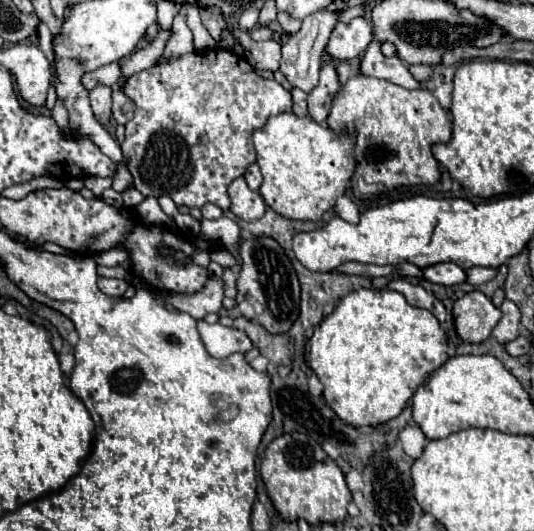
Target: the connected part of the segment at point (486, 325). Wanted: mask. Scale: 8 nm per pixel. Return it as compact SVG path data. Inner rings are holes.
M474 290L454 302L452 316L458 336L464 342L480 344L490 336L492 328L502 318L502 312L492 304L486 294Z

